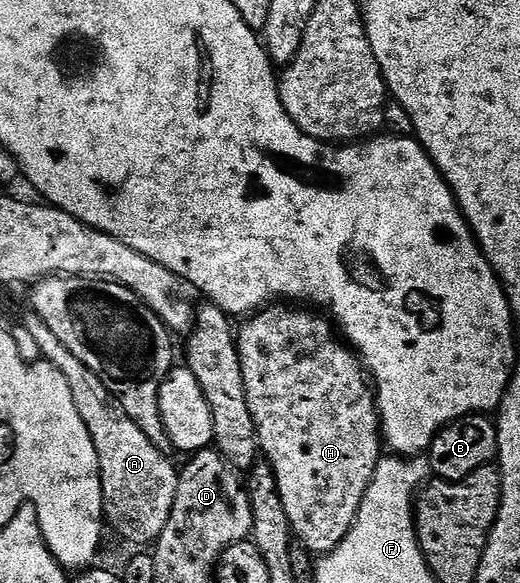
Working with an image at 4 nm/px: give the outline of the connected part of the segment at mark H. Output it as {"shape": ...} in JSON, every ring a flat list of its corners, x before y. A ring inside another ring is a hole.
{"shape":[[300,305,265,306,251,317,245,318,241,322,244,323,241,327,239,324,238,334,236,335,236,352,240,354,242,381,246,389,246,401,250,409,250,417,256,426,258,447,263,458,274,469,274,477,278,481,278,493,282,497,282,505,288,514,288,524,291,525,293,536,298,540,299,546,304,547,308,552,321,556,336,548,348,536,348,531,354,525,356,514,362,505,366,489,376,471,376,464,382,458,382,452,380,452,380,447,382,451,382,436,380,434,380,414,376,409,374,387,365,372,364,364,360,362,355,351,349,349,337,338,334,334,333,324,323,314,320,314,320,316,315,315,315,313,320,314,315,310,305,309]]}

